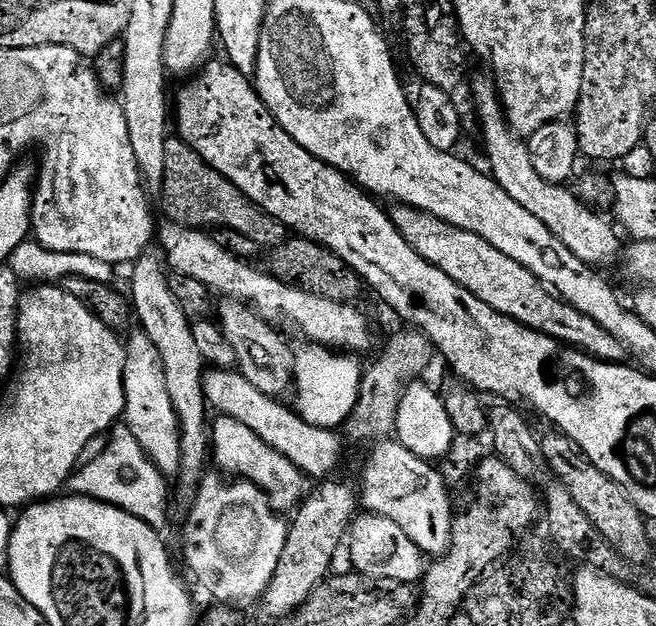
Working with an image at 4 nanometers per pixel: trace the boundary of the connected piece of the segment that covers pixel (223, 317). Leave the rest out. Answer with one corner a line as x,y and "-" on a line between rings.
224,298
220,304
220,317
218,317
218,323
221,328
224,329
224,336
230,342
230,346
234,346
237,357
241,361
245,360
248,364
253,364
258,371
264,372
261,376
257,375
255,381
258,387
262,389
266,395
274,396
277,398
283,397
283,392
293,387
294,377
296,374
296,352
294,348
284,341
284,336
279,332
275,323
269,322
252,307
251,304
237,300
235,298

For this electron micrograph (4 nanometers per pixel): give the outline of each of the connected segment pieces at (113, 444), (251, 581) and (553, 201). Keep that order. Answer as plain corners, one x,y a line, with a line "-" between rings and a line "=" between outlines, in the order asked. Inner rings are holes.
113,427
107,440
108,445
88,465
85,463
68,477
67,491
93,496
107,501
108,504
117,504
142,518
152,528
164,530
168,524
168,484
164,481
167,480
165,473
161,472
155,461
147,455
129,427
=
205,475
195,493
196,505
188,528
188,564
193,574
212,591
213,601
256,602
267,591
274,570
278,570
288,540
289,521
272,509
273,501
260,485
243,478
229,482
220,476
=
478,80
472,84
473,100
476,104
476,118
480,120
484,142
490,160
493,179
522,205
542,221
565,246
584,263
598,263
620,250
620,238
615,223
607,216
594,212
585,201
565,185
550,183
538,174
533,164
529,143
522,139
509,125
497,83
493,80

